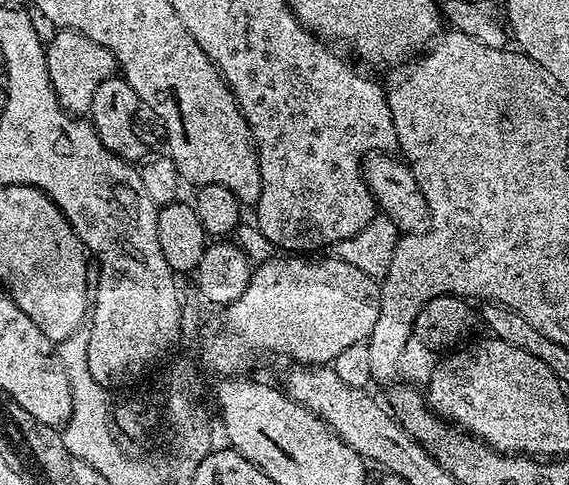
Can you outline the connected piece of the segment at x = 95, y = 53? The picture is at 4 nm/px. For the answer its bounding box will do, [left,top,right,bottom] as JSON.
[45,29,116,114]

